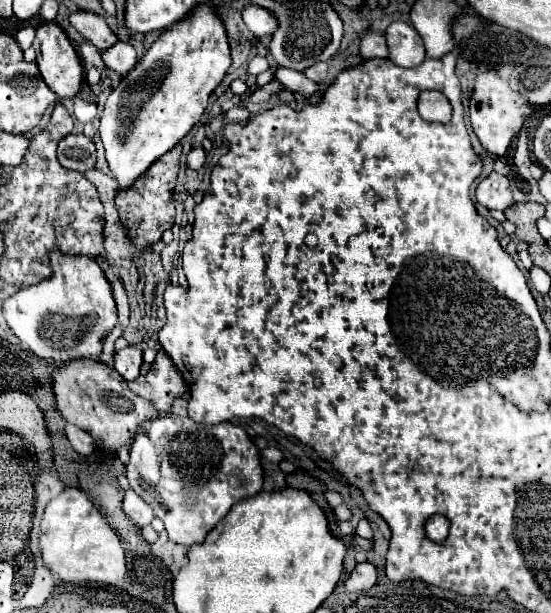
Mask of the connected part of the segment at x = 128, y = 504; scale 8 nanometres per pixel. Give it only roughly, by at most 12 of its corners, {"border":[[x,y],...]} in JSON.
{"border":[[131,489],[125,491],[123,511],[145,527],[153,521],[153,509]]}

